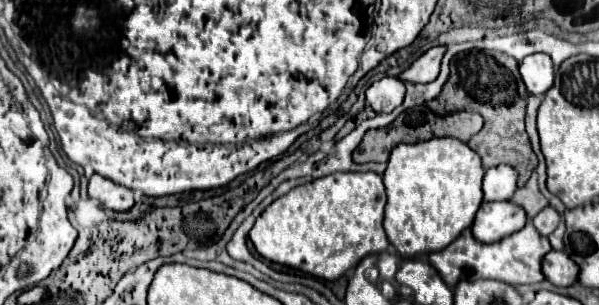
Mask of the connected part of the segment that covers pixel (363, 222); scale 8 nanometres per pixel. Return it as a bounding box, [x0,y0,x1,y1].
[250,172,388,282]

